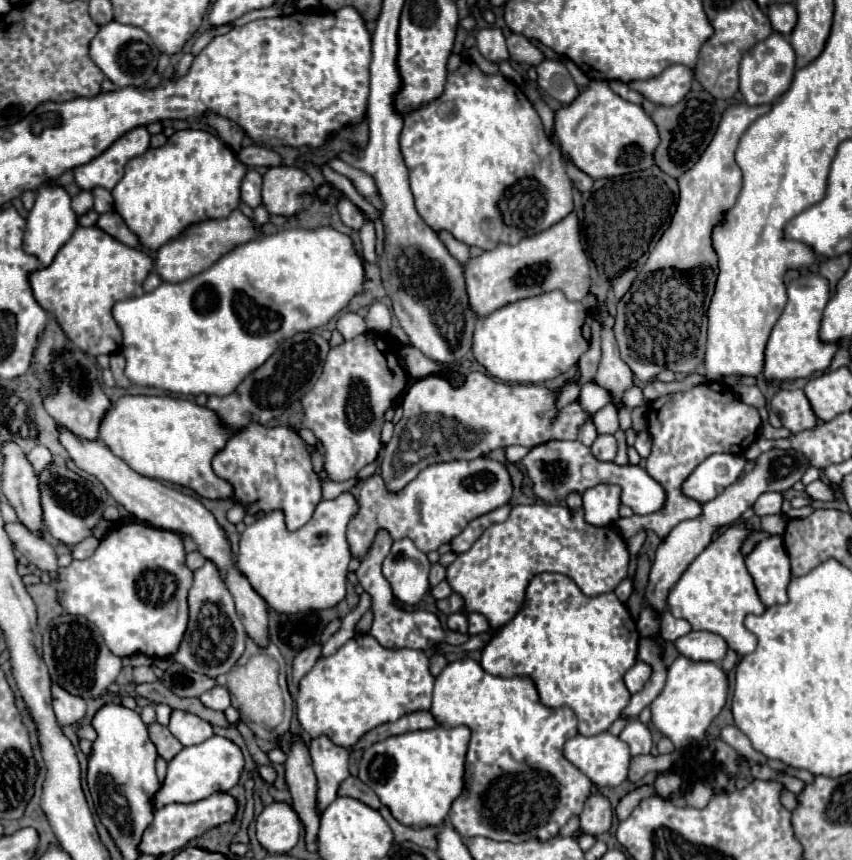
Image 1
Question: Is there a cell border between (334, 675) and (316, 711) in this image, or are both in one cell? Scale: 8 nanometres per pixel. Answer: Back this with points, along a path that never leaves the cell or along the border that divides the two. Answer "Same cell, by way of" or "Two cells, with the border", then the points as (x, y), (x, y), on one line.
Same cell, by way of (336, 687)

